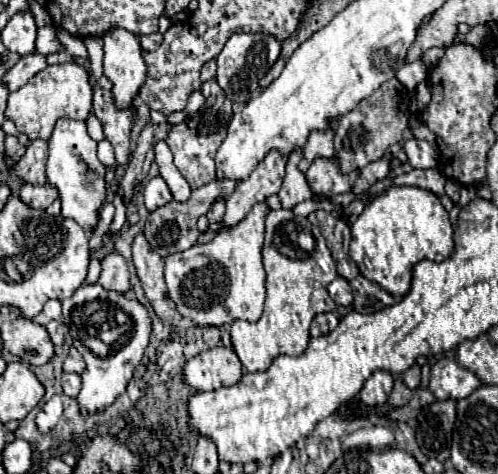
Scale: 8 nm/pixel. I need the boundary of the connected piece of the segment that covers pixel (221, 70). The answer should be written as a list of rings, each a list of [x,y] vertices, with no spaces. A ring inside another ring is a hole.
[[[235,33],[217,55],[217,83],[233,105],[245,105],[259,87],[259,79],[273,67],[281,51],[281,43],[265,33]]]

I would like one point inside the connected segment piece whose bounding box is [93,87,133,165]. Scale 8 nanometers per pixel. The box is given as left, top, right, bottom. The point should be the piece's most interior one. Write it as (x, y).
(117, 124)

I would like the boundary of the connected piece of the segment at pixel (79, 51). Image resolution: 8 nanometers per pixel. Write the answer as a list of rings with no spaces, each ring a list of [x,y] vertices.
[[[57,29],[57,35],[59,35],[59,41],[67,47],[69,55],[75,55],[75,57],[81,57],[81,59],[89,59],[89,51],[87,51],[87,47],[83,45],[83,41],[79,37],[73,37],[63,29]]]

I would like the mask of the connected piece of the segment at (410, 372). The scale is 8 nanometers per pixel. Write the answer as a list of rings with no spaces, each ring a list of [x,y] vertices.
[[[413,365],[411,369],[407,369],[405,371],[405,383],[407,383],[407,387],[411,387],[411,389],[417,389],[417,385],[419,385],[419,379],[421,379],[421,367],[419,365]]]

